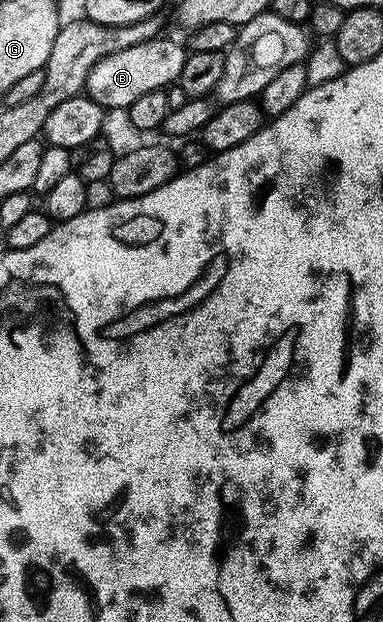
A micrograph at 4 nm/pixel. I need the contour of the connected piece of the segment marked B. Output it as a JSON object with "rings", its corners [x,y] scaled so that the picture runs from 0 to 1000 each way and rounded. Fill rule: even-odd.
{"rings":[[[392,58],[358,74],[321,77],[321,84],[300,84],[290,90],[264,93],[258,103],[238,109],[222,130],[222,145],[230,156],[269,174],[324,178],[342,167],[352,167],[363,154],[454,137],[478,116],[486,85],[486,76],[473,76],[441,61]]]}

